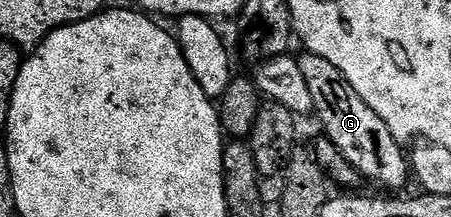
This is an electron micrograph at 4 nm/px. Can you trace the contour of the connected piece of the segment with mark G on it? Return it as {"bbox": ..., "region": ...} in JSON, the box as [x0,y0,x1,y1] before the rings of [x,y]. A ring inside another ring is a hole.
{"bbox":[297,51,412,189],"region":[[[306,51],[303,57],[297,58],[300,71],[304,71],[304,79],[308,79],[308,91],[312,91],[312,103],[316,117],[322,120],[325,140],[331,141],[344,155],[359,175],[359,178],[371,181],[382,189],[402,189],[406,180],[411,180],[412,165],[405,153],[403,142],[397,141],[388,131],[388,123],[356,95],[352,83],[344,79],[344,75],[328,59],[320,59],[320,55]]]}

